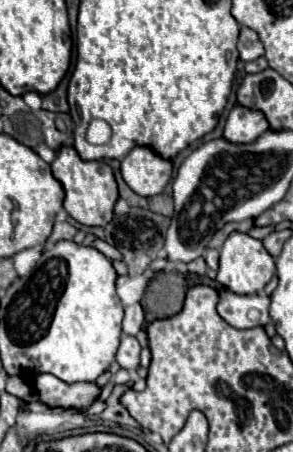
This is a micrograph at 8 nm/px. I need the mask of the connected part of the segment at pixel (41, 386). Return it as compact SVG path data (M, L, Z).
M33 376L33 386L41 398L41 402L49 406L75 406L83 408L93 404L97 394L101 392L93 382L89 384L65 384L55 376Z

